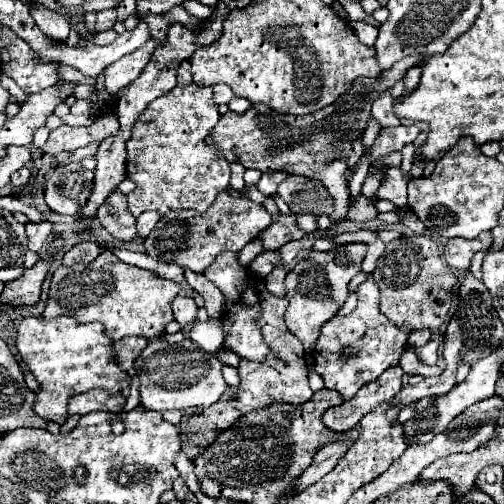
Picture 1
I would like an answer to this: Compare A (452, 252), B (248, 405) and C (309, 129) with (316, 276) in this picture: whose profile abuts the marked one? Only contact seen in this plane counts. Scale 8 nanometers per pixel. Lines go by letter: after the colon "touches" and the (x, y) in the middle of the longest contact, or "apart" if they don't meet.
A: apart
B: touches (298, 339)
C: apart

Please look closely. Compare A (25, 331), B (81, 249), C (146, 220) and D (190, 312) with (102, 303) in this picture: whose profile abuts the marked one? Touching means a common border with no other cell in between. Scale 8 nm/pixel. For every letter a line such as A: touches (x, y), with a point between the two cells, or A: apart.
A: touches (81, 322)
B: touches (83, 262)
C: apart
D: touches (171, 307)

